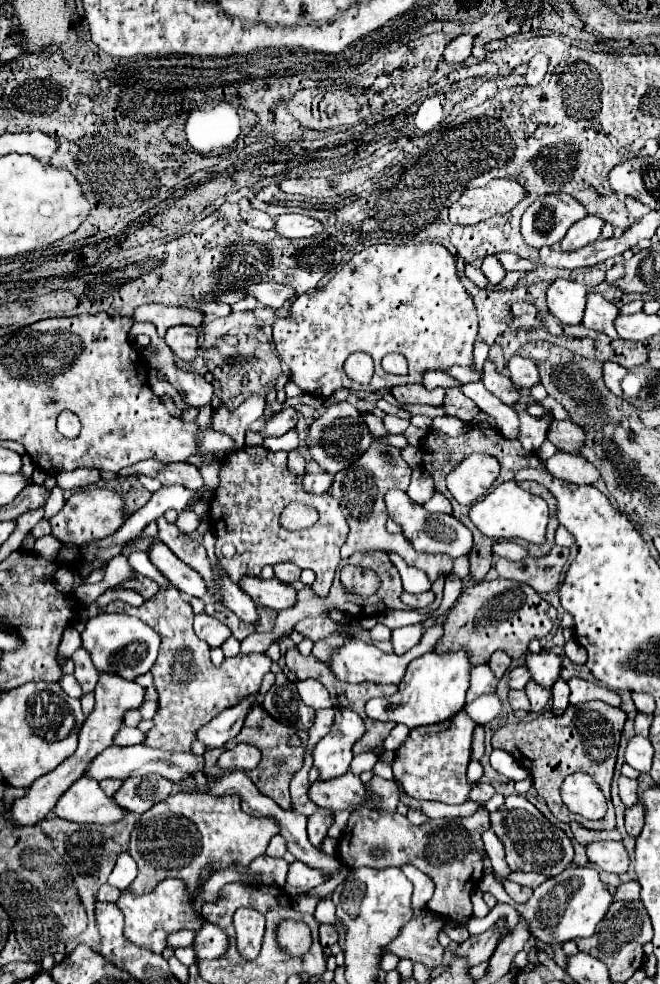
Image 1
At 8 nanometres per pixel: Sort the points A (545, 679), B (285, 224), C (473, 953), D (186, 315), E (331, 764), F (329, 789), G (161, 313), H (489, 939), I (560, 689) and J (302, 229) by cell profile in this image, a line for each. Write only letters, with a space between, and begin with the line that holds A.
A
B J
C H
D G
E
F
I

